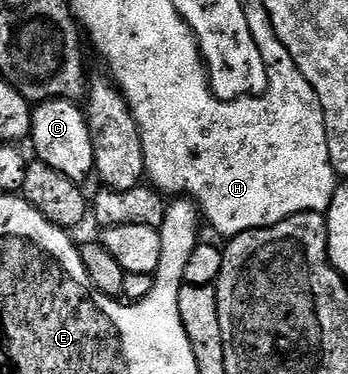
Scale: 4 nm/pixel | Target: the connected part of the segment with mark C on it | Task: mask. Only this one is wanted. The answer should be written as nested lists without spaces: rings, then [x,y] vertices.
[[[67,99],[43,100],[33,108],[33,130],[31,141],[36,159],[67,174],[67,178],[85,182],[94,175],[93,143],[89,133],[89,121],[80,103]]]

